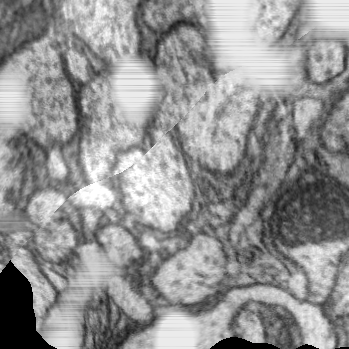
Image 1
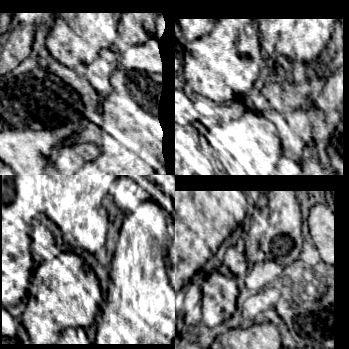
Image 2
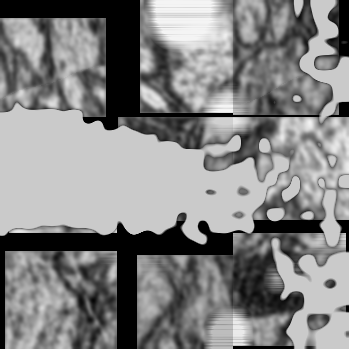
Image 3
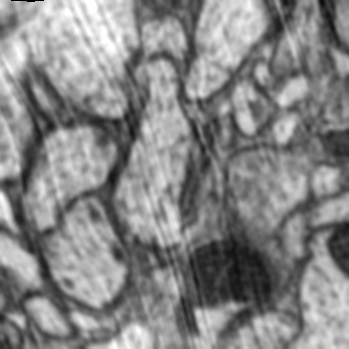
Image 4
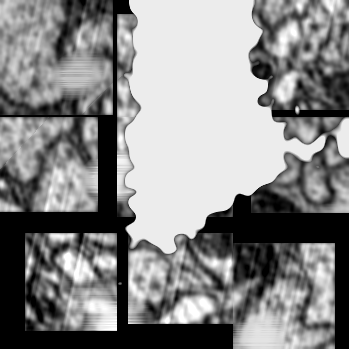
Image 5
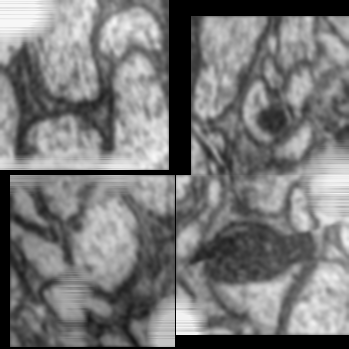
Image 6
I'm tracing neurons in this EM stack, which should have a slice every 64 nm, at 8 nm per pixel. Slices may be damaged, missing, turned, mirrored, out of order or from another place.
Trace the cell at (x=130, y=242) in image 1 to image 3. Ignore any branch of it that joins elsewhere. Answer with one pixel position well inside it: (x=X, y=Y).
(x=80, y=100)

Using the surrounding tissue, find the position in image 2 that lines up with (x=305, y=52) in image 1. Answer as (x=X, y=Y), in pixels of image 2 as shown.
(x=200, y=293)

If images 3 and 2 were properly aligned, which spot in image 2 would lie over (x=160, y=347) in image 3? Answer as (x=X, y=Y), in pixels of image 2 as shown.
(x=229, y=254)

